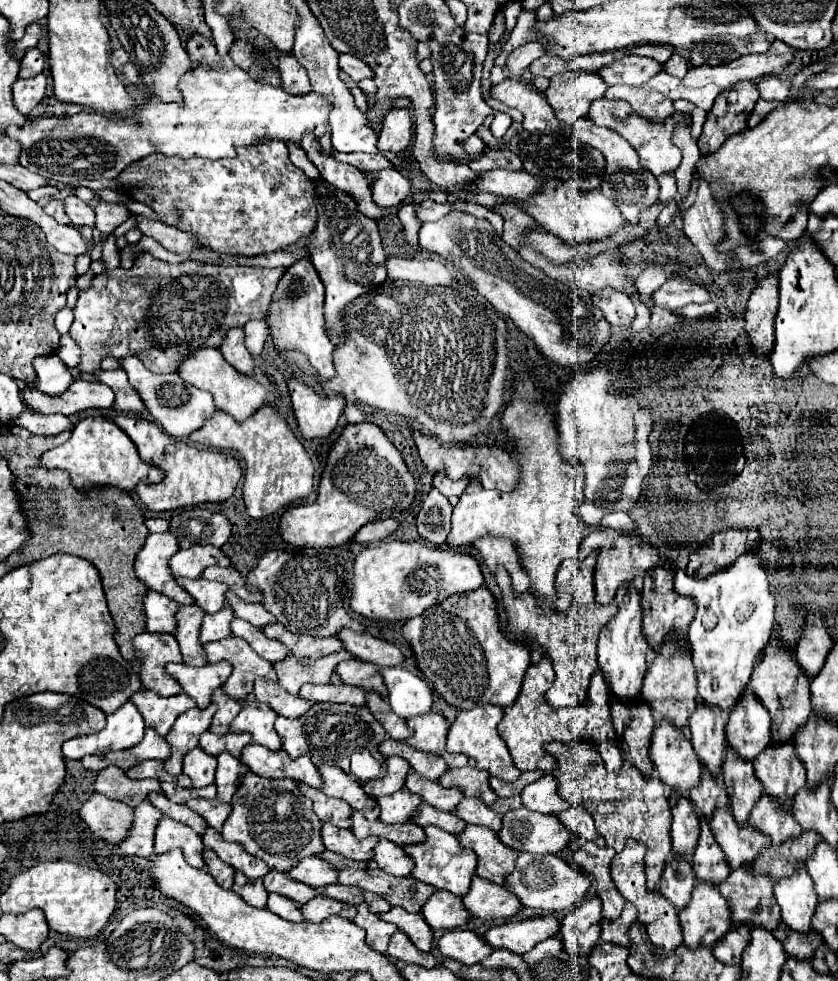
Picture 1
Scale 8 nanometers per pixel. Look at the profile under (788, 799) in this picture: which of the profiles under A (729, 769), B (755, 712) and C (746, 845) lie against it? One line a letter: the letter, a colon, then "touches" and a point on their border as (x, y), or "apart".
A: touches (757, 778)
B: touches (762, 751)
C: apart

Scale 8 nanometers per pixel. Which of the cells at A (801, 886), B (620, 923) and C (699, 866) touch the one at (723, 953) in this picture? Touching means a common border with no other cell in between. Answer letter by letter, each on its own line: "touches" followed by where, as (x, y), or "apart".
A: apart
B: apart
C: apart

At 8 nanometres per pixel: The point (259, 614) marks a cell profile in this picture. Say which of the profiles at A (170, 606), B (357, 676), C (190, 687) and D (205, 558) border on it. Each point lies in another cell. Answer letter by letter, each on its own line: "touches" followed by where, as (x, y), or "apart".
A: apart
B: apart
C: apart
D: apart

